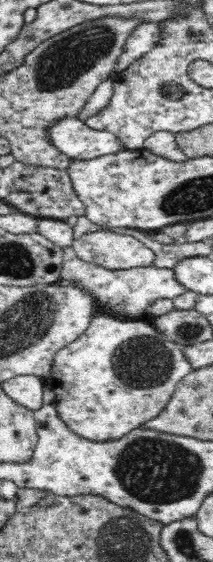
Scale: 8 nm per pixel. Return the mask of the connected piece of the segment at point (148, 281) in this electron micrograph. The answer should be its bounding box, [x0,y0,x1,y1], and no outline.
[61,246,186,320]

